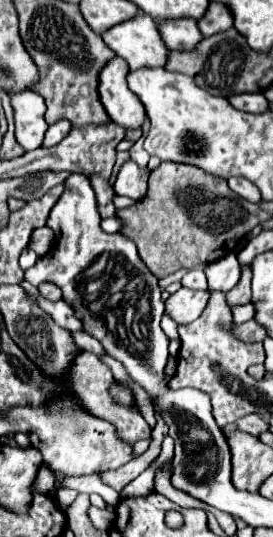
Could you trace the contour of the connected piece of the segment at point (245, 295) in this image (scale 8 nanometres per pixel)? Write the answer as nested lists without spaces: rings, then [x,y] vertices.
[[[242,267],[242,279],[240,279],[240,285],[236,285],[232,291],[226,293],[226,303],[228,307],[236,307],[236,305],[246,305],[250,303],[252,299],[252,293],[250,293],[250,267]]]

